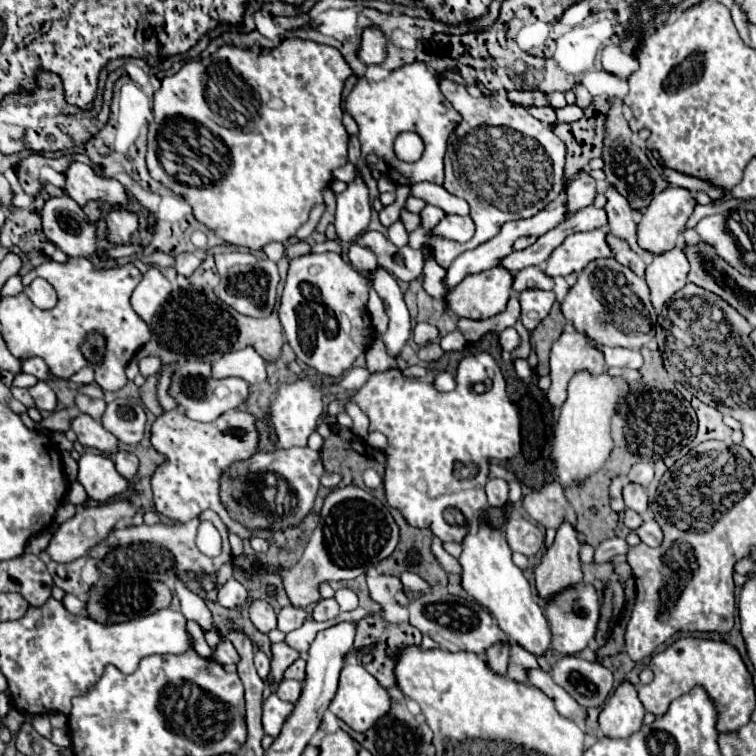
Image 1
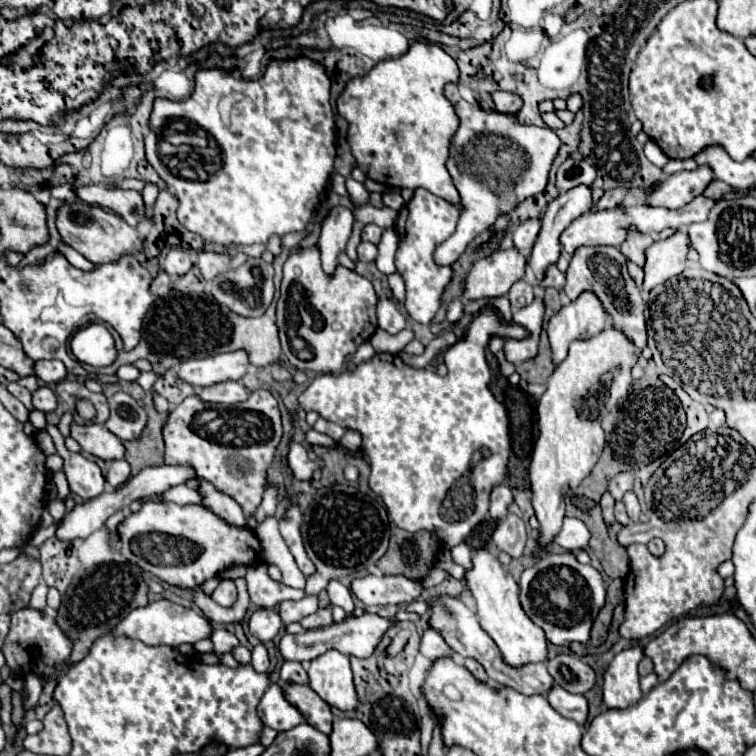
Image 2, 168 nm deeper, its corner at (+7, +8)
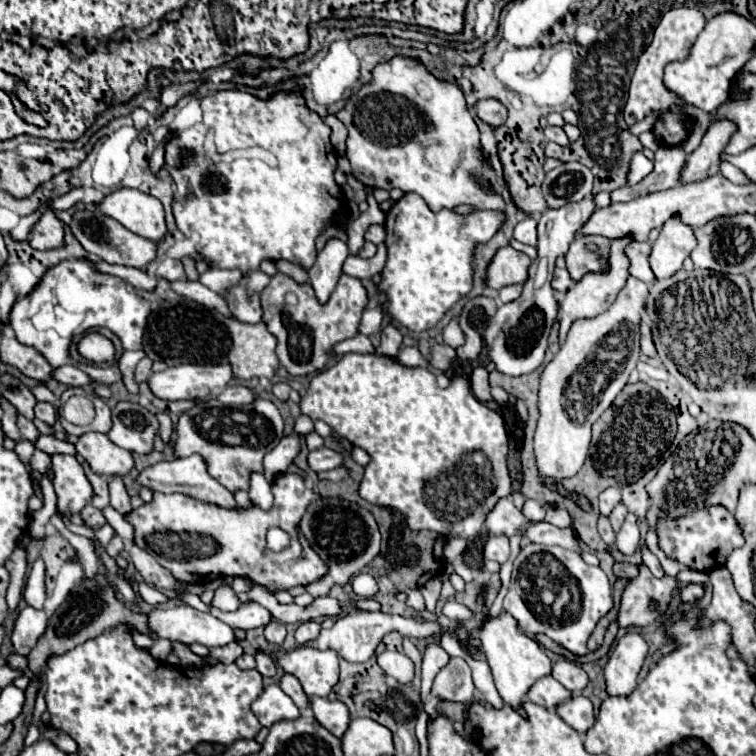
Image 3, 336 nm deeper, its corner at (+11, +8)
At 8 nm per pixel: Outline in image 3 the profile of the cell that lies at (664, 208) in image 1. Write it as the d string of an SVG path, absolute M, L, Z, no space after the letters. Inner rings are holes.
M727 118L715 120L707 132L703 134L701 144L687 154L687 164L685 164L685 176L681 176L681 182L699 182L705 180L713 174L719 172L719 158L723 148L729 144L733 132L737 130L735 122Z

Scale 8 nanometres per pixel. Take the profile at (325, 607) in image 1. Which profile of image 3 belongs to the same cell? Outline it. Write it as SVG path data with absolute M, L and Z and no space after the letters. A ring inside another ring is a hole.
M303 622L295 632L297 644L307 644L307 642L315 640L319 636L319 630L321 630L321 626L317 622Z

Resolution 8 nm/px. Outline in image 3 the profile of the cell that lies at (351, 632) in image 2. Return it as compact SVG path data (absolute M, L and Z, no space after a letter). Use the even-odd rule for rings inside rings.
M355 612L355 614L345 614L345 616L337 618L335 626L331 630L321 630L319 638L309 642L307 646L313 646L317 650L327 650L327 648L335 650L339 654L339 658L343 658L347 662L365 662L365 660L369 660L369 656L375 654L375 648L379 646L381 638L391 630L397 630L401 636L411 636L411 638L429 638L429 636L443 632L443 628L437 620L417 622L415 618L405 618L405 616L397 616L397 614L385 614L385 612Z

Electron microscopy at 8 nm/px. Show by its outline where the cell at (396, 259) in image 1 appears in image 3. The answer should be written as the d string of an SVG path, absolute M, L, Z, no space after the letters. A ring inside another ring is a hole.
M369 226L365 232L365 240L373 242L373 244L381 244L385 242L385 226Z

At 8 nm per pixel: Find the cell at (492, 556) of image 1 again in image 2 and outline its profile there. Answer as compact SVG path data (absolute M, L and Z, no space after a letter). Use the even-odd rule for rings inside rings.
M481 546L473 550L471 560L473 560L473 568L465 572L465 582L475 598L481 628L495 640L495 644L503 654L503 660L513 666L547 660L545 632L537 624L533 624L533 620L525 614L519 600L517 580L507 572L507 568L499 562L499 558L493 554L489 546Z

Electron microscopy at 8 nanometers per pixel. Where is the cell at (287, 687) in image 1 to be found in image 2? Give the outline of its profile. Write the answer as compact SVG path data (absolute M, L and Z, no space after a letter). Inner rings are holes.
M281 684L283 694L289 704L293 704L305 718L305 722L313 728L317 728L323 734L331 732L333 714L329 704L325 704L309 686L303 684Z

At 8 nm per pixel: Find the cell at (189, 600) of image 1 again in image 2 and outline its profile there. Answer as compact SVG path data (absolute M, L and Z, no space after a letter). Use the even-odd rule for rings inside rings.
M215 628L213 634L211 634L211 640L213 640L213 644L215 644L215 652L217 652L217 654L231 652L231 650L239 644L239 640L237 640L231 632L227 632L225 628Z

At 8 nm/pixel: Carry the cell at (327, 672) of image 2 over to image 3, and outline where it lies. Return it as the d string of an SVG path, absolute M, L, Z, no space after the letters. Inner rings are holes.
M297 646L293 650L273 650L267 654L287 674L293 674L307 696L327 696L339 680L339 656L329 650Z

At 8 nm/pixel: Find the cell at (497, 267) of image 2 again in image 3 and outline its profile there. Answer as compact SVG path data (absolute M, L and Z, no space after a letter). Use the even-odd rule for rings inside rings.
M511 246L499 248L493 262L487 268L487 286L503 288L507 284L525 284L529 278L531 258L523 252L517 252Z

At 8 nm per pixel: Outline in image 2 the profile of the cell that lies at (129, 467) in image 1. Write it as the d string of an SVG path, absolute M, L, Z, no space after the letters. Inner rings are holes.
M121 458L121 460L113 460L109 464L109 472L107 472L109 486L113 486L113 488L121 486L121 484L125 484L129 480L129 476L131 476L131 468L129 468L127 460Z

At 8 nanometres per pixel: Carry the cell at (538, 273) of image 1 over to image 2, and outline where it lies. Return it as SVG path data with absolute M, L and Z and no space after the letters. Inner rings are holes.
M551 266L551 268L547 270L547 276L541 280L541 286L545 286L545 288L553 286L553 288L561 290L561 288L563 288L563 284L565 284L565 276L563 276L555 266Z

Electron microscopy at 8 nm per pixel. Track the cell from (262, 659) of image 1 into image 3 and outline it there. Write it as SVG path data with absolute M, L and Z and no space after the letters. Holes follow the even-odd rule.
M257 652L255 658L257 658L257 670L261 672L261 676L269 676L269 678L273 678L273 676L277 674L277 668L273 666L273 660L271 660L267 654Z

